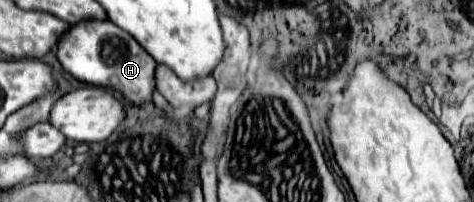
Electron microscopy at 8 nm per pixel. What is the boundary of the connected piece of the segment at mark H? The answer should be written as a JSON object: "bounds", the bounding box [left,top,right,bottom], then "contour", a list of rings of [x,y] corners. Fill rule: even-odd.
{"bounds":[57,22,157,106],"contour":[[[81,22],[67,32],[57,46],[57,58],[65,72],[73,78],[107,88],[107,82],[113,90],[119,90],[123,98],[133,106],[143,106],[153,102],[155,88],[155,68],[157,62],[131,38],[125,30],[115,26],[113,22]]]}

